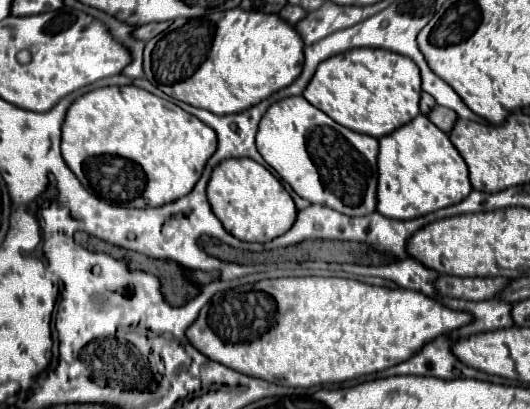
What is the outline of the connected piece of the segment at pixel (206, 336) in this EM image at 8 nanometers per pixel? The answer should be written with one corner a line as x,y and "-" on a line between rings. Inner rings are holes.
289,277
265,279
255,285
217,293
189,327
187,339
193,341
205,357
229,365
245,375
261,377
285,387
315,387
345,383
399,365
439,335
453,333
471,321
473,315
465,311
453,311
423,293
413,293
401,287
375,287
341,277

